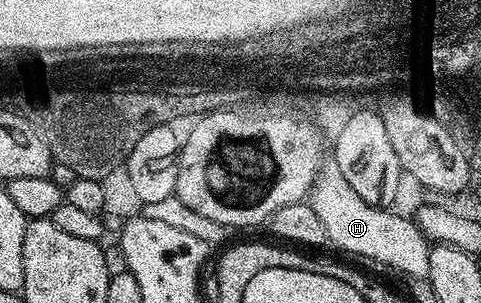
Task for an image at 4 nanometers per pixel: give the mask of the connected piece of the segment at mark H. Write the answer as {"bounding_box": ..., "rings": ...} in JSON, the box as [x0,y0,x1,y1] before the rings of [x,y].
{"bounding_box":[310,163,430,279],"rings":[[[328,163],[320,170],[310,194],[310,204],[314,215],[322,219],[326,227],[328,241],[336,244],[344,253],[357,253],[368,261],[389,265],[409,279],[424,279],[429,276],[430,242],[416,225],[415,220],[399,217],[391,208],[371,205],[346,183],[342,171],[335,164]]]}

